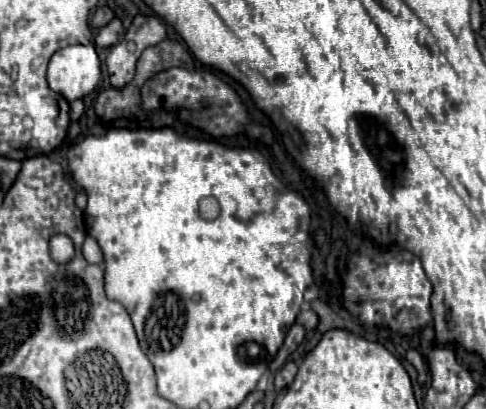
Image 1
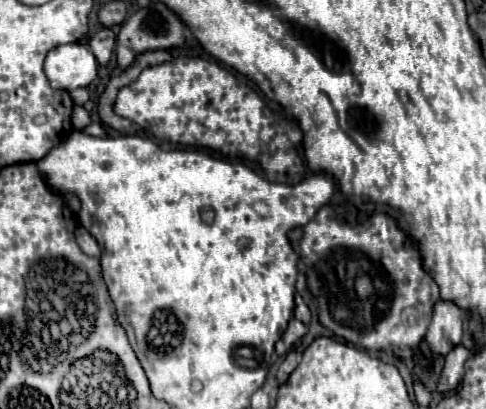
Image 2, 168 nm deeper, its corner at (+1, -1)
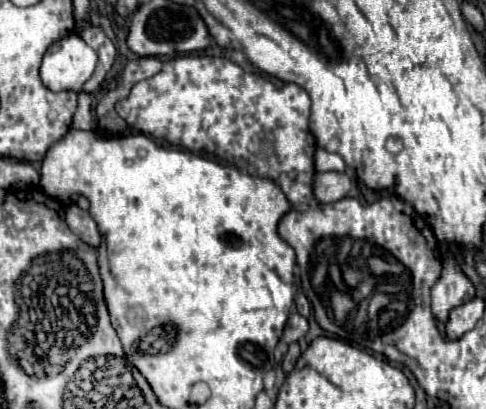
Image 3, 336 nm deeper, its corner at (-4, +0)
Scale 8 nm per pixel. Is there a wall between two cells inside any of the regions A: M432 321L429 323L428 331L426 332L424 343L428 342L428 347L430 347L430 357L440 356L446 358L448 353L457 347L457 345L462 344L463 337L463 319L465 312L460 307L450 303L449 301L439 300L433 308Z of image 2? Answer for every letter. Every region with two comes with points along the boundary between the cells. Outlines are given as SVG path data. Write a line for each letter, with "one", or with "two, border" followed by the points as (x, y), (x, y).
A: one

